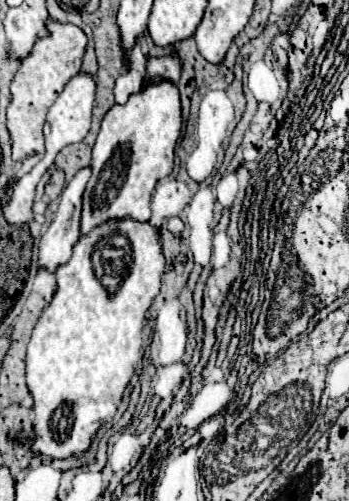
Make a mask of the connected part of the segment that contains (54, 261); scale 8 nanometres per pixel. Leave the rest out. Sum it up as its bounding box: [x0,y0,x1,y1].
[39,167,91,271]

